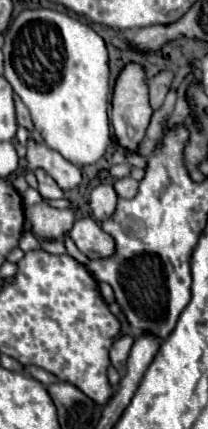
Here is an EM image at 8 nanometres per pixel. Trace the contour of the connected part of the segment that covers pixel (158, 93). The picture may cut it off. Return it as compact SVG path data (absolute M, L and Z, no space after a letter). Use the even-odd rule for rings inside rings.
M162 71L152 81L148 81L150 83L150 105L152 105L152 109L160 109L162 107L166 91L170 89L172 79L174 79L172 71Z

